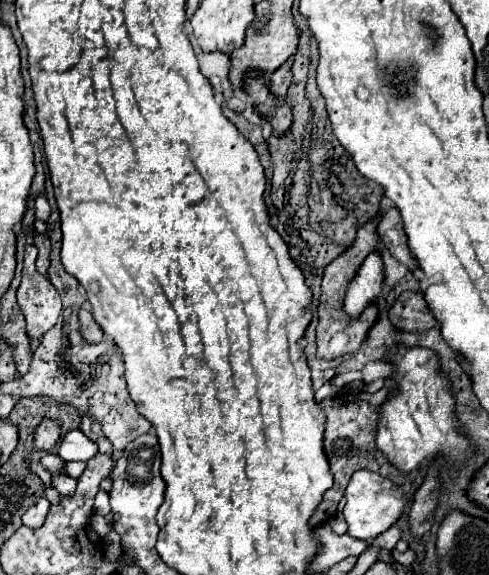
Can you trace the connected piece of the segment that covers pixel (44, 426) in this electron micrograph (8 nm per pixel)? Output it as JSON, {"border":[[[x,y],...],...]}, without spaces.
{"border":[[[45,418],[45,420],[37,426],[37,432],[35,432],[35,446],[49,452],[49,450],[55,446],[57,440],[59,440],[59,426],[57,426],[57,422]]]}

